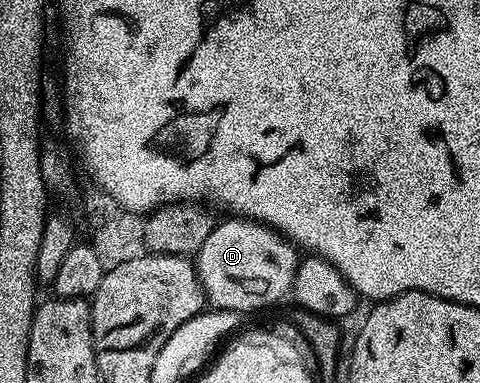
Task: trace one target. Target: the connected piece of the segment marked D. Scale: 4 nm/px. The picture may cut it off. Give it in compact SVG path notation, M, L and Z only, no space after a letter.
M225 218L222 222L214 223L211 234L207 234L207 242L203 242L203 246L197 251L195 257L195 267L197 270L197 277L201 283L201 288L205 291L205 299L214 309L224 310L226 312L239 312L248 314L253 312L256 308L265 308L268 304L273 304L281 295L288 293L293 286L293 279L295 278L295 270L299 263L299 249L296 244L285 239L280 232L274 232L267 224L261 224L257 220L247 220L244 218Z

